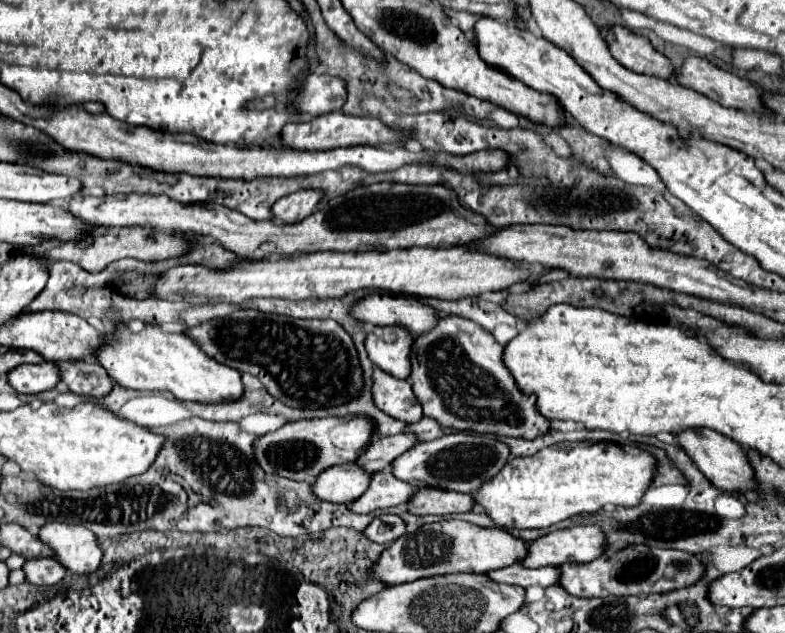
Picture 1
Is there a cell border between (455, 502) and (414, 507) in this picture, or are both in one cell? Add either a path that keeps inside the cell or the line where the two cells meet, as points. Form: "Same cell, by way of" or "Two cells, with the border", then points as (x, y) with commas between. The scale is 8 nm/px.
Same cell, by way of (417, 509)

